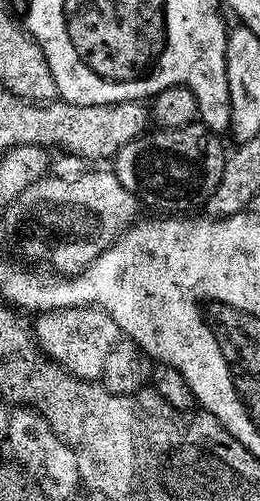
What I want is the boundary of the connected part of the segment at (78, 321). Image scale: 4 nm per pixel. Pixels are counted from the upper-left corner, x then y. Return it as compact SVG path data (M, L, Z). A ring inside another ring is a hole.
M75 305L69 309L35 314L34 336L40 352L48 360L61 365L67 373L73 373L84 381L96 381L102 375L110 347L121 340L122 334L118 323L114 323L105 309L98 309L95 305Z

